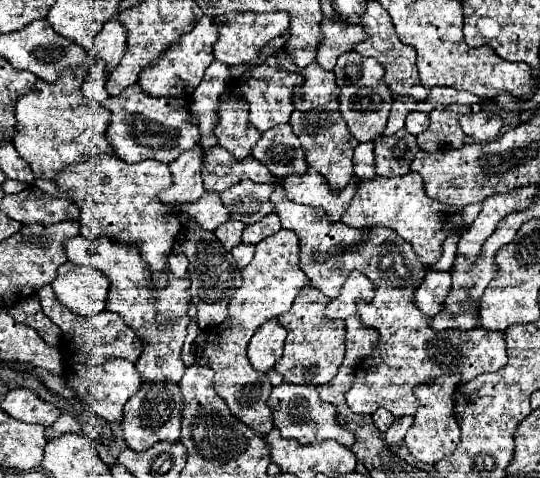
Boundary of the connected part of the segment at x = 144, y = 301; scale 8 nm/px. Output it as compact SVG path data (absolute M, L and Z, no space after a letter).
M84 235L72 237L66 241L66 255L76 265L90 265L104 273L110 281L106 309L118 313L140 337L144 339L144 353L140 355L136 369L142 379L172 379L180 381L184 375L184 363L180 359L180 351L186 339L186 327L190 323L188 305L190 297L190 277L178 279L168 265L164 273L168 275L168 283L164 289L152 287L152 273L148 271L148 263L140 259L140 251L136 247L128 247L126 243L116 243L114 239L86 239Z

